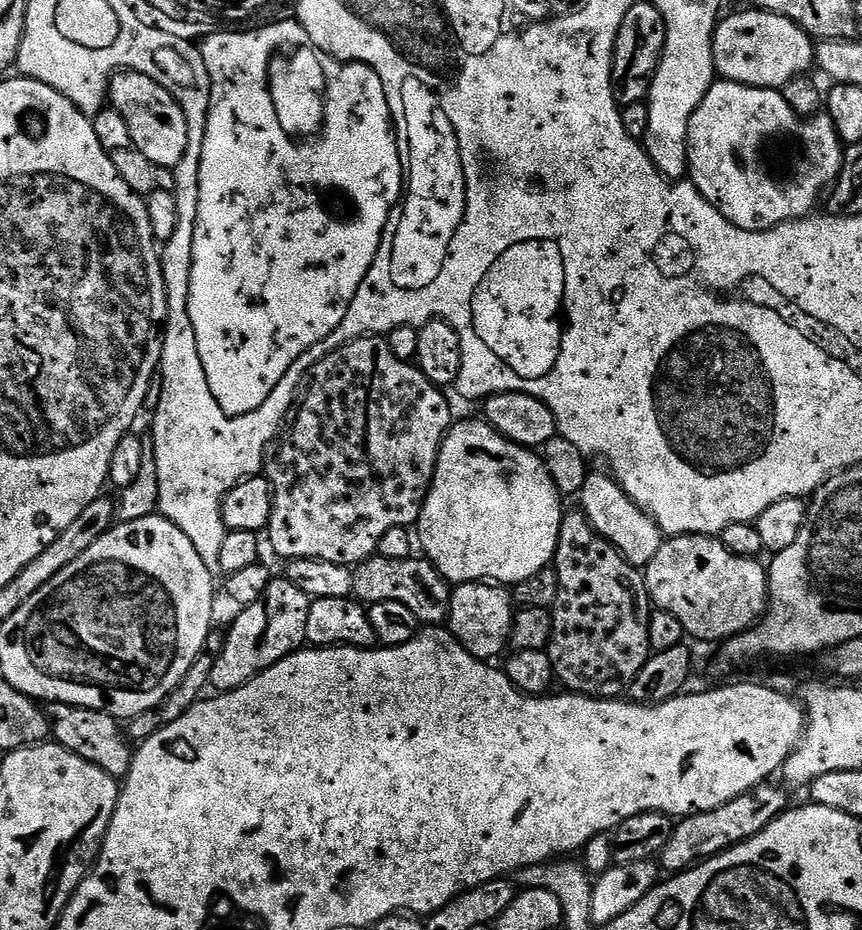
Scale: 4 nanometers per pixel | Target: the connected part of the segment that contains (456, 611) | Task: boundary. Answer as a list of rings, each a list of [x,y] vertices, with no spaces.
[[[495,582],[458,584],[452,590],[446,627],[465,650],[474,654],[474,658],[492,662],[504,647],[509,647],[516,614],[512,593],[507,587]]]

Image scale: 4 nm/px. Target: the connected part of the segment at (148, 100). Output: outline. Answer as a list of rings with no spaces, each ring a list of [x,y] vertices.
[[[127,70],[117,71],[113,75],[111,84],[108,85],[108,100],[110,107],[118,110],[118,114],[122,114],[122,118],[126,118],[126,126],[130,126],[130,138],[133,145],[142,154],[146,154],[146,158],[150,158],[150,162],[154,162],[157,168],[174,170],[178,166],[178,162],[182,162],[188,149],[188,113],[162,85],[154,82],[154,78],[146,78],[146,74]]]

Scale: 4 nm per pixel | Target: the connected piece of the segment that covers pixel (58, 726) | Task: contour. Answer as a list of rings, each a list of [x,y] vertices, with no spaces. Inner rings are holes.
[[[49,703],[46,711],[55,743],[78,754],[78,758],[86,758],[86,762],[94,762],[94,766],[106,770],[106,774],[117,778],[127,776],[133,763],[134,744],[117,717],[109,712],[95,712],[92,708],[79,708],[73,704]]]

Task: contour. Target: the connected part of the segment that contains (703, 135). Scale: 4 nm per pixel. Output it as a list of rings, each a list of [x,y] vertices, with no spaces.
[[[717,79],[712,89],[702,98],[698,110],[694,112],[694,118],[690,120],[690,134],[688,135],[688,176],[690,183],[703,194],[705,200],[709,200],[730,223],[742,230],[751,232],[765,232],[779,224],[785,224],[791,220],[803,220],[805,216],[811,216],[817,211],[816,203],[835,184],[840,167],[844,161],[845,145],[839,134],[834,130],[834,122],[827,114],[821,114],[811,118],[805,118],[794,114],[790,110],[790,102],[786,102],[783,91],[774,88],[751,88],[749,84],[739,84],[733,80]]]

